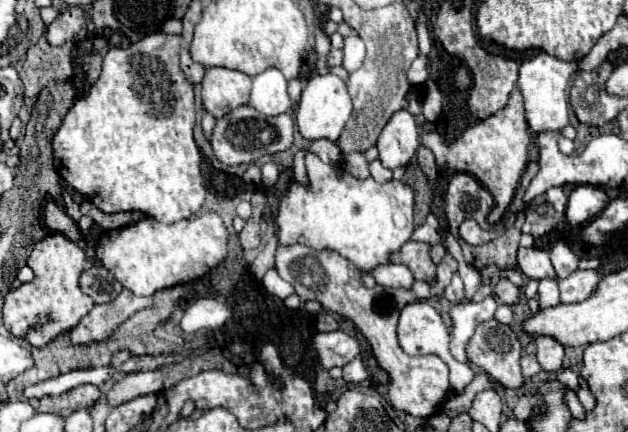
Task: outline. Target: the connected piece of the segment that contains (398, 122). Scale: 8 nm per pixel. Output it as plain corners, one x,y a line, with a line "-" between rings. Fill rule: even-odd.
397,111
379,135
377,149
385,167
405,167
417,153
419,133
417,121
409,111

